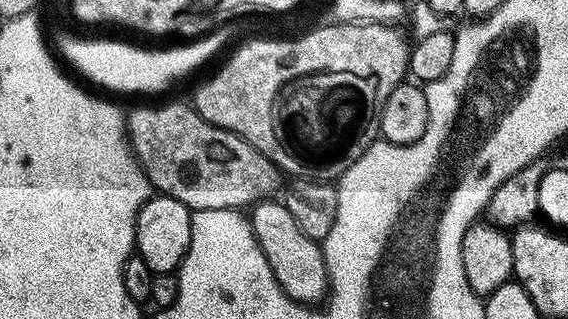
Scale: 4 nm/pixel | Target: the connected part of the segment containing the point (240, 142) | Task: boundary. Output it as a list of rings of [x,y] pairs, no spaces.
[[[172,101],[169,105],[144,105],[132,114],[129,112],[126,117],[126,140],[132,156],[144,168],[144,174],[153,190],[163,191],[193,211],[225,208],[224,189],[236,196],[235,204],[240,207],[275,198],[282,189],[281,170],[276,168],[269,157],[259,153],[253,145],[246,143],[246,139],[236,133],[220,129],[202,119],[191,104],[179,105],[178,102]]]

